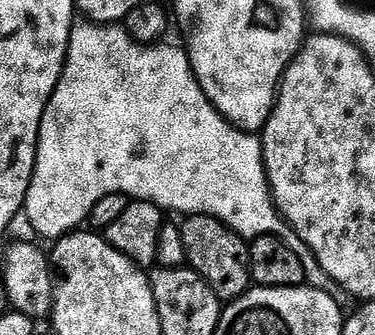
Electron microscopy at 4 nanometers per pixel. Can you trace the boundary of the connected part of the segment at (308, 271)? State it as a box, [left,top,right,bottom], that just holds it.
[22,22,357,314]

